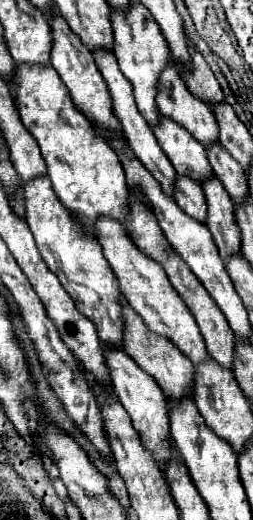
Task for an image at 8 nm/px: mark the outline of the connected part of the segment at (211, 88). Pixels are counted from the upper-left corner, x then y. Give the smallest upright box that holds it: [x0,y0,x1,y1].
[186,41,226,107]

